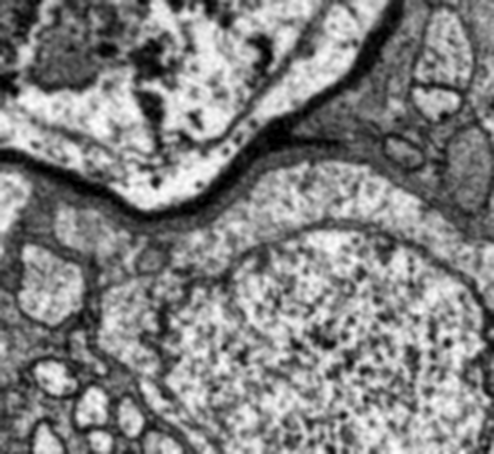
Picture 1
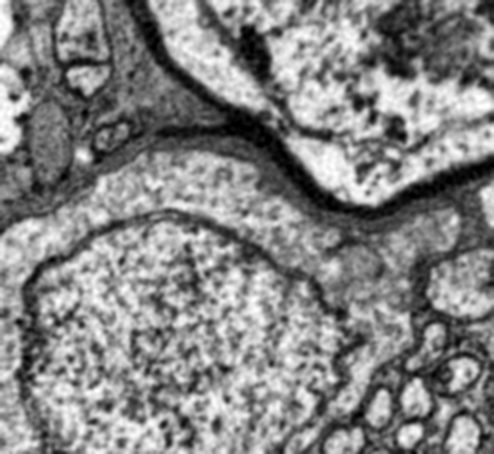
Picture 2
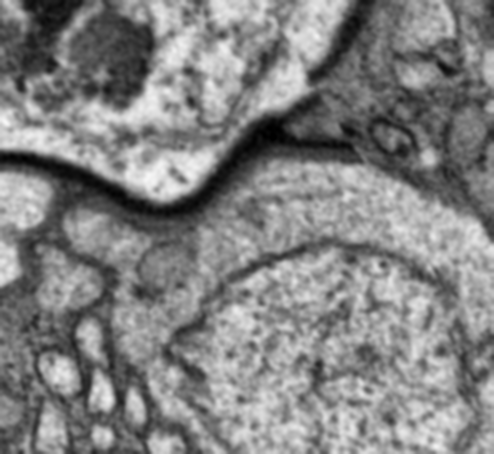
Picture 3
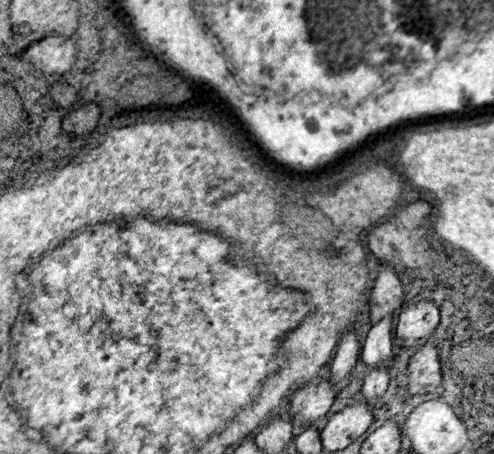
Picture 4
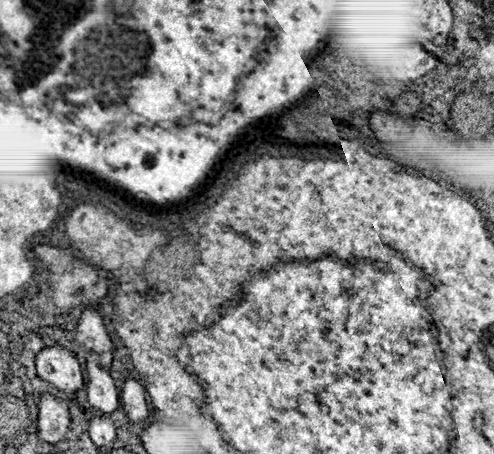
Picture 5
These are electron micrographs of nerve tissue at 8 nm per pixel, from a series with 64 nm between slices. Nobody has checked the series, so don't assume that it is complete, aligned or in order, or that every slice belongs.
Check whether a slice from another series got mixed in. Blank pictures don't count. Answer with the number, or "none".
none

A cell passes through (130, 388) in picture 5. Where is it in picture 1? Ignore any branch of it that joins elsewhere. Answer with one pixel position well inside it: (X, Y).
(132, 423)

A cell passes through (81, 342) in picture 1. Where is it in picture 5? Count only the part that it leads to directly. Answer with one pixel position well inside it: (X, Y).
(93, 333)

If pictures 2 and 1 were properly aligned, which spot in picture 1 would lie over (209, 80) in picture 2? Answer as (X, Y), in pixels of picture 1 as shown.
(302, 89)

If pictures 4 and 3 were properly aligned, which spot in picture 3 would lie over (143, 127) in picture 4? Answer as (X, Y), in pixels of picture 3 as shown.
(334, 161)

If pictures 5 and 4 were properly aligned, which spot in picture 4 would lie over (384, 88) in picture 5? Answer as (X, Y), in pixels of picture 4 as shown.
(82, 77)

